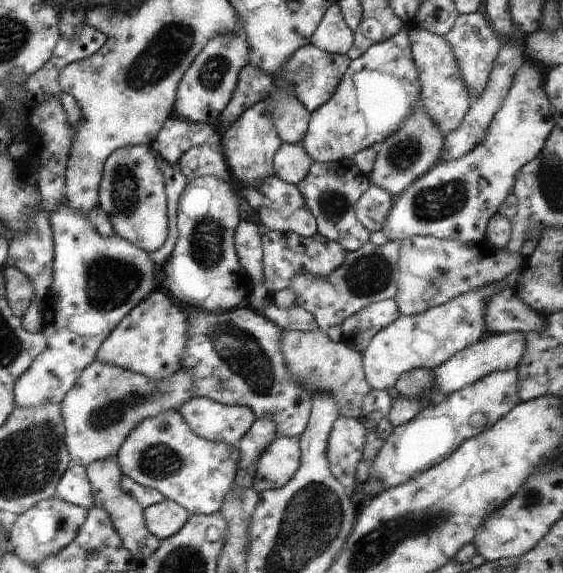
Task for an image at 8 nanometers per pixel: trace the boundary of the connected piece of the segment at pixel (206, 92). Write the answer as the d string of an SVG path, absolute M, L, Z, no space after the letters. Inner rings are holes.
M240 31L219 34L211 38L178 85L177 103L173 113L191 123L209 123L218 126L220 115L237 88L239 72L248 64L248 57L249 46Z

